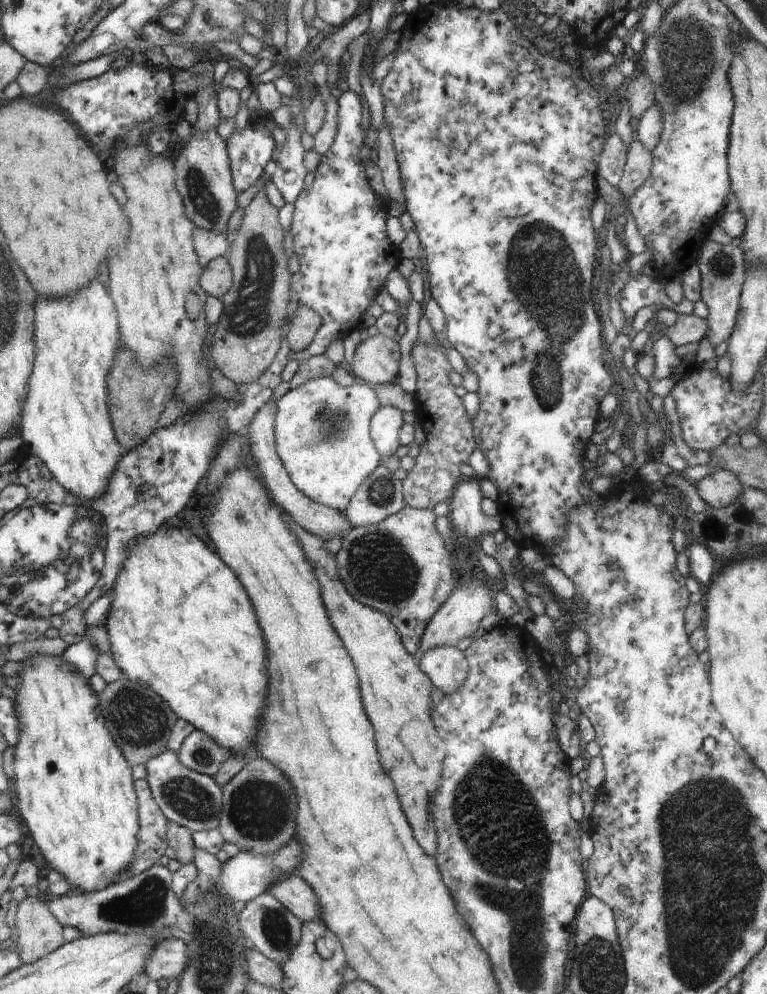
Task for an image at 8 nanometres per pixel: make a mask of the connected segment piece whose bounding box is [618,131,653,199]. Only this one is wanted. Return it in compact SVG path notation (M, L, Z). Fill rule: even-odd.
M637 131L627 148L627 159L618 188L629 199L650 176L653 165L651 152L639 141Z

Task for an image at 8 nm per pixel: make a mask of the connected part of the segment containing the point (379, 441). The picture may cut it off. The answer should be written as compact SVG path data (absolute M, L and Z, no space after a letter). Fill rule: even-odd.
M381 406L371 418L371 437L381 456L392 455L399 444L399 430L404 424L402 411L395 406Z

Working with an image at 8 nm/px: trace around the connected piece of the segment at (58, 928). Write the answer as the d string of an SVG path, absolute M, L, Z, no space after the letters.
M26 897L18 903L15 918L17 938L14 945L24 965L32 964L58 950L65 940L63 926L38 897Z

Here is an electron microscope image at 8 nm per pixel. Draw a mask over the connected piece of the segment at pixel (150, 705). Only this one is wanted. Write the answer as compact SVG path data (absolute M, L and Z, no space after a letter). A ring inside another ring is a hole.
M122 677L108 683L97 695L106 726L130 766L144 764L148 759L158 756L167 749L167 742L178 716L151 686Z

